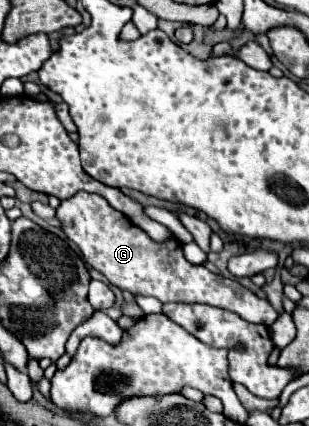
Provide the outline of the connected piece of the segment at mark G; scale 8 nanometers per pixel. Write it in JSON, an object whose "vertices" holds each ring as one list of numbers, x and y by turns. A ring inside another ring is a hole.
{"vertices":[[79,191,73,197,61,201,57,207,57,221,61,223,63,233,81,249,85,263,103,273,111,285,119,287,121,291,129,291,133,295,143,295,143,297,157,297,161,303,167,301,177,301,177,303,205,303,205,305,215,305,221,309,235,311,249,323,265,323,267,327,279,317,277,311,269,305,267,299,259,299,255,293,239,285,235,279,227,279,223,275,215,275,203,265,193,265,185,259,183,255,183,243,177,241,175,237,165,239,163,243,155,243,143,229,135,227,121,211,113,209,101,195]]}

